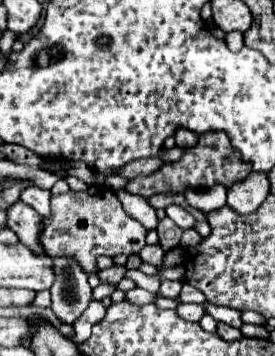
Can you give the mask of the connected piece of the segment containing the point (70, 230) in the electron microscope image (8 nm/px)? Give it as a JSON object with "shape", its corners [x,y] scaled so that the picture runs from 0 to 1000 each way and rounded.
{"shape":[[[324,525],[309,537],[251,537],[185,553],[185,610],[156,615],[156,694],[178,722],[200,716],[273,716],[316,767],[345,767],[353,716],[425,716],[425,711],[505,711],[527,694],[535,643],[476,615],[411,531],[396,525]]]}

